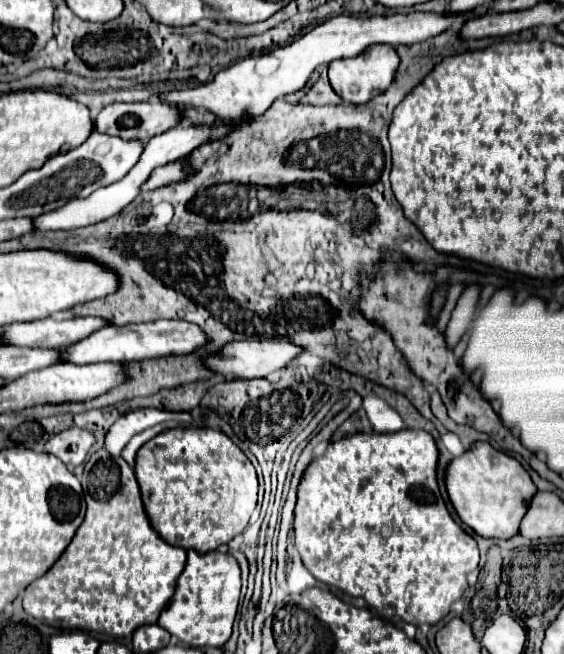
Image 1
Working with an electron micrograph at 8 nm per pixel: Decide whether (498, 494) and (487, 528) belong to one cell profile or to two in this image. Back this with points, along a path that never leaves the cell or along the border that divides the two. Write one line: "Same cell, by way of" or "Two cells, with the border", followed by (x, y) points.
Same cell, by way of (492, 511)

